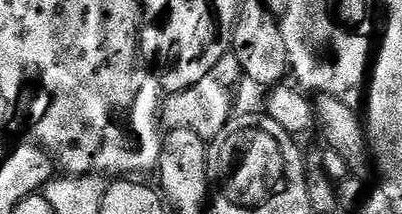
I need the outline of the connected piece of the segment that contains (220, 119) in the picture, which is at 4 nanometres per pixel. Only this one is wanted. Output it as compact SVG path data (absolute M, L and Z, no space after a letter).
M232 52L221 60L193 87L168 95L163 102L163 122L169 130L190 130L206 140L223 132L223 128L234 117L233 105L237 102L237 85L243 82L241 65Z

